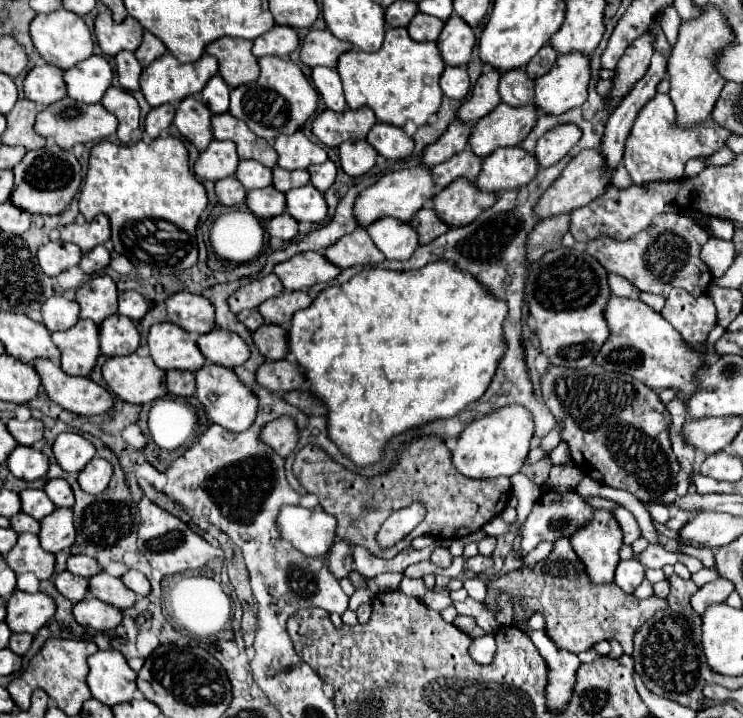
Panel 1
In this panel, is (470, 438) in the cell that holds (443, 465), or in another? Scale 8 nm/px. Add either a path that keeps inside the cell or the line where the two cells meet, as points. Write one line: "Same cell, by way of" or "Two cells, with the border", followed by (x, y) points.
Two cells, with the border (452, 452), (452, 459), (455, 468), (457, 468), (457, 470), (467, 478), (493, 479), (498, 477), (510, 477)

